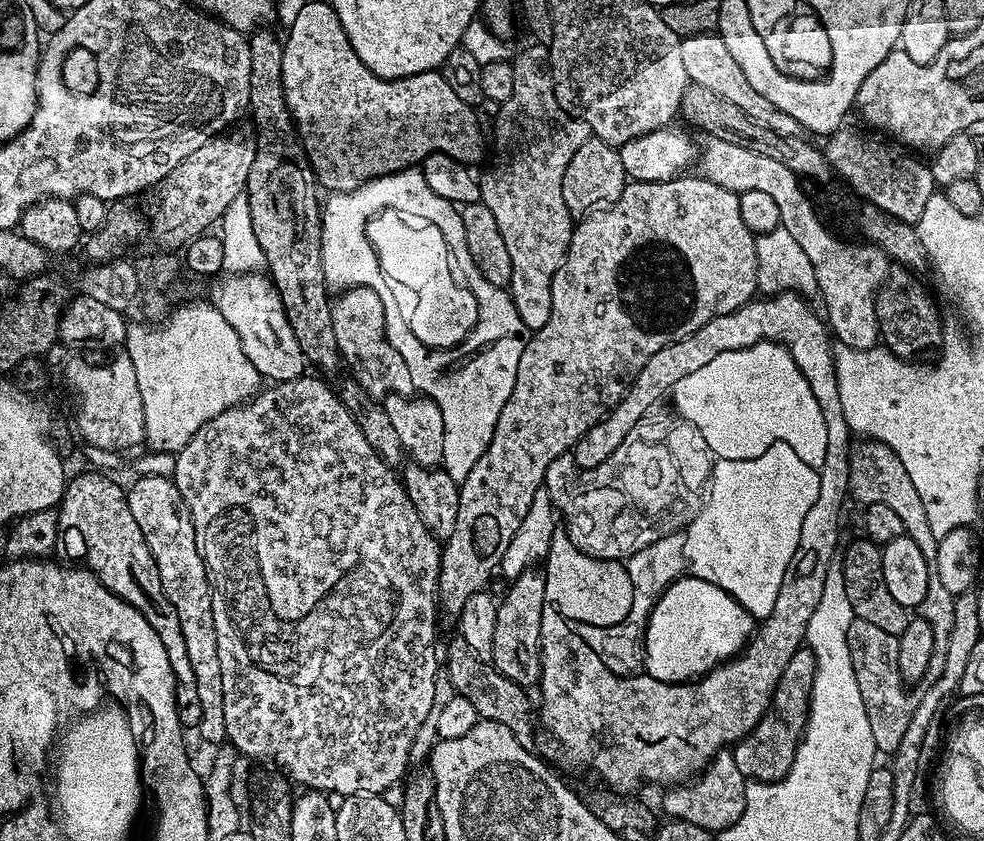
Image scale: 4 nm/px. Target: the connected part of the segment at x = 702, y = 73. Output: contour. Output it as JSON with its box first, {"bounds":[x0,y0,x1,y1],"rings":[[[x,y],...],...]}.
{"bounds":[680,32,805,137],"rings":[[[706,32],[686,36],[681,39],[680,45],[682,46],[682,62],[691,83],[704,86],[711,93],[718,94],[718,98],[723,98],[726,102],[731,102],[733,106],[738,106],[738,110],[742,110],[742,114],[746,114],[746,118],[758,122],[758,126],[766,126],[766,130],[774,130],[774,134],[801,137],[805,135],[805,128],[798,122],[794,122],[794,118],[790,118],[790,114],[778,110],[778,106],[774,102],[759,96],[754,90],[754,86],[750,86],[750,82],[746,82],[746,74],[742,70],[742,66],[738,66],[738,62],[734,62],[730,50],[726,50],[726,42],[722,42],[719,34]]]}

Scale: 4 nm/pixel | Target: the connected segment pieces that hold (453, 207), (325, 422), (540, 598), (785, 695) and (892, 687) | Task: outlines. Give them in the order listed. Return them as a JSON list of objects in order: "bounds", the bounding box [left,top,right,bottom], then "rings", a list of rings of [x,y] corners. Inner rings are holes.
[{"bounds":[322,167,530,481],"rings":[[[419,167],[403,168],[401,172],[367,180],[353,192],[337,192],[331,199],[322,208],[324,240],[327,245],[332,244],[331,255],[352,265],[353,269],[347,275],[349,279],[372,278],[372,268],[376,268],[376,264],[372,250],[368,248],[370,242],[367,226],[377,212],[382,212],[385,208],[421,208],[426,210],[431,221],[440,225],[455,271],[464,287],[474,294],[474,302],[478,306],[476,324],[461,344],[445,348],[439,353],[441,364],[431,364],[433,353],[421,350],[418,338],[400,340],[400,332],[396,332],[396,328],[393,328],[393,333],[388,337],[391,344],[400,344],[400,348],[408,352],[406,366],[410,370],[413,385],[421,388],[419,391],[441,408],[445,423],[442,467],[450,474],[450,478],[462,481],[466,474],[470,474],[474,462],[478,462],[478,458],[482,458],[482,454],[490,446],[494,426],[498,426],[498,414],[502,414],[502,406],[506,406],[506,398],[510,398],[510,390],[514,390],[518,358],[522,358],[522,350],[528,345],[530,329],[522,322],[508,289],[494,286],[494,282],[486,282],[486,278],[482,278],[482,270],[474,266],[474,258],[470,258],[470,250],[466,246],[466,230],[462,230],[460,208],[453,201],[432,193]]]},{"bounds":[174,374,442,797],"rings":[[[305,374],[293,380],[281,380],[265,387],[256,393],[251,400],[237,404],[236,407],[218,414],[218,418],[210,418],[186,442],[186,446],[176,455],[176,473],[174,479],[186,506],[190,510],[190,518],[194,522],[194,534],[198,542],[198,550],[202,562],[206,566],[208,581],[212,587],[212,605],[214,606],[214,630],[218,634],[218,662],[222,662],[222,710],[226,714],[227,743],[241,757],[249,756],[252,760],[265,760],[268,764],[277,764],[277,769],[283,770],[293,785],[303,786],[308,790],[315,790],[325,794],[337,792],[337,797],[358,796],[361,794],[384,794],[387,788],[392,788],[396,783],[399,785],[405,779],[408,768],[408,755],[412,752],[412,743],[420,732],[424,723],[429,723],[434,709],[437,707],[436,700],[436,612],[438,613],[438,581],[440,579],[440,554],[442,551],[441,541],[432,535],[430,529],[422,522],[414,510],[414,506],[408,497],[408,490],[404,487],[401,477],[394,473],[393,465],[388,464],[366,442],[366,434],[362,434],[362,426],[354,418],[354,414],[341,402],[337,389],[331,388],[319,375],[311,376]]]},{"bounds":[490,570,546,690],"rings":[[[525,570],[507,585],[507,592],[499,597],[497,622],[494,631],[494,646],[490,659],[492,665],[510,682],[521,684],[525,690],[539,685],[542,662],[540,643],[542,642],[542,606],[546,598],[544,574],[540,570]]]},{"bounds":[731,646,816,782],"rings":[[[801,646],[786,662],[786,670],[782,670],[782,678],[778,678],[778,686],[772,691],[772,704],[766,714],[731,749],[734,766],[742,770],[745,781],[778,782],[786,778],[790,766],[794,766],[794,754],[800,745],[800,737],[804,735],[804,727],[808,721],[808,703],[812,697],[816,659],[812,649]]]},{"bounds":[847,618,914,754],"rings":[[[855,618],[847,631],[847,645],[862,704],[869,719],[870,734],[874,734],[876,751],[880,754],[896,752],[898,742],[902,742],[902,734],[906,734],[906,726],[910,726],[914,707],[913,697],[904,693],[906,682],[898,670],[898,639],[886,634],[886,630],[878,630],[878,626],[871,625],[865,619]]]}]

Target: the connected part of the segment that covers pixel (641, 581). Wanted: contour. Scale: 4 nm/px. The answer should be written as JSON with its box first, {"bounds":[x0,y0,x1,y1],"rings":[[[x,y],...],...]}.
{"bounds":[580,534,686,676],"rings":[[[680,534],[664,536],[658,542],[638,549],[626,560],[628,577],[632,583],[632,603],[627,605],[625,612],[628,613],[624,621],[621,624],[609,623],[607,626],[587,624],[580,628],[586,646],[590,646],[590,650],[594,650],[594,654],[598,654],[598,658],[602,658],[604,665],[616,676],[630,676],[645,667],[644,636],[648,616],[667,588],[685,575],[684,564],[686,568],[684,536]]]}

